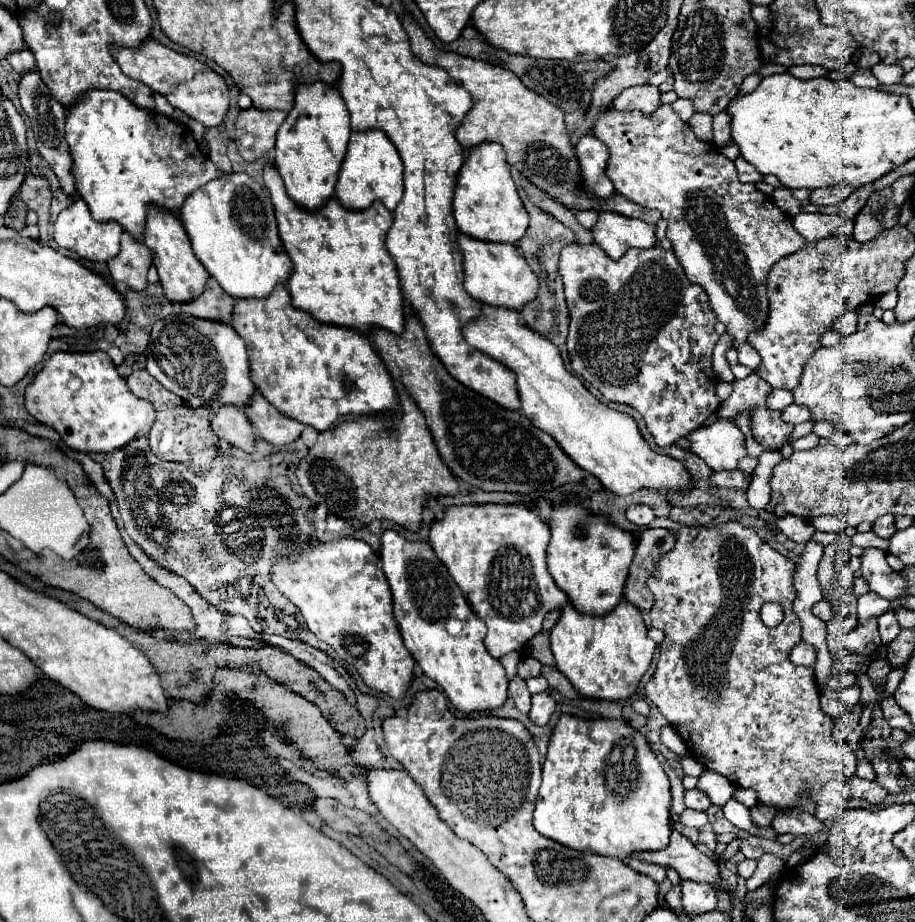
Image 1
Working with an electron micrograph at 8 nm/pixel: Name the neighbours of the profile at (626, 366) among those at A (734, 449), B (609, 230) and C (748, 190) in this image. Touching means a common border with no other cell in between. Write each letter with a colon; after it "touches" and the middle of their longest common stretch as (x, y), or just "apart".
A: touches (693, 430)
B: touches (623, 254)
C: touches (695, 283)

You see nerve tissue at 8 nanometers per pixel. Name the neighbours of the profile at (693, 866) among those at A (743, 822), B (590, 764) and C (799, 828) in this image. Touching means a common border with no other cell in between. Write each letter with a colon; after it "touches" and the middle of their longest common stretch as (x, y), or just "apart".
A: apart
B: touches (654, 850)
C: apart

